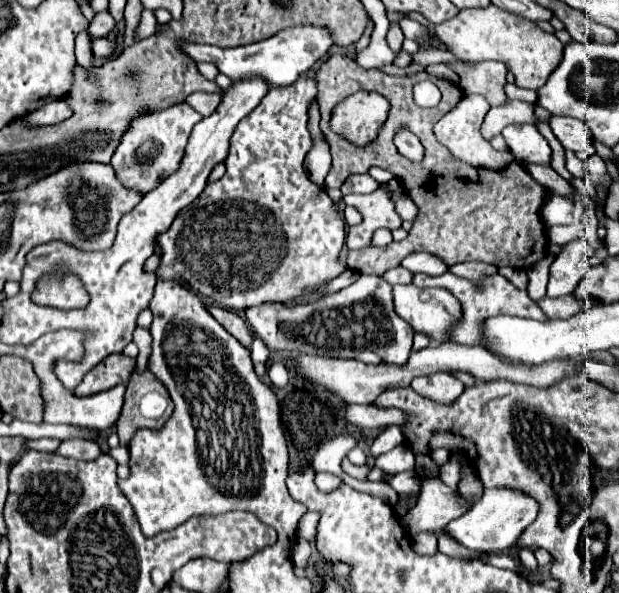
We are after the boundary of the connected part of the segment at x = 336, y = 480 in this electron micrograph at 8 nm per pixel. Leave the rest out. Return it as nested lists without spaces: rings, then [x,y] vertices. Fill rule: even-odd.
[[[317,473],[315,483],[317,483],[319,491],[333,491],[343,483],[343,479],[339,475],[333,475],[333,473]]]

